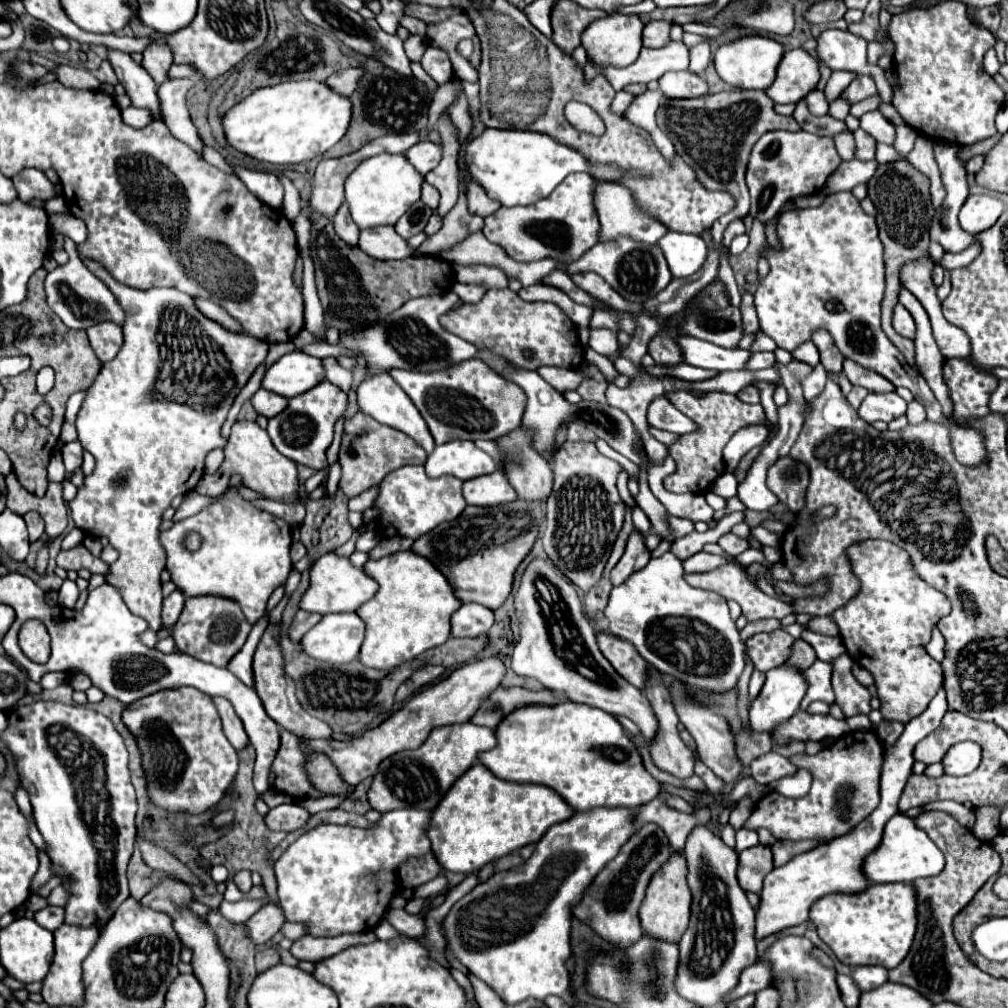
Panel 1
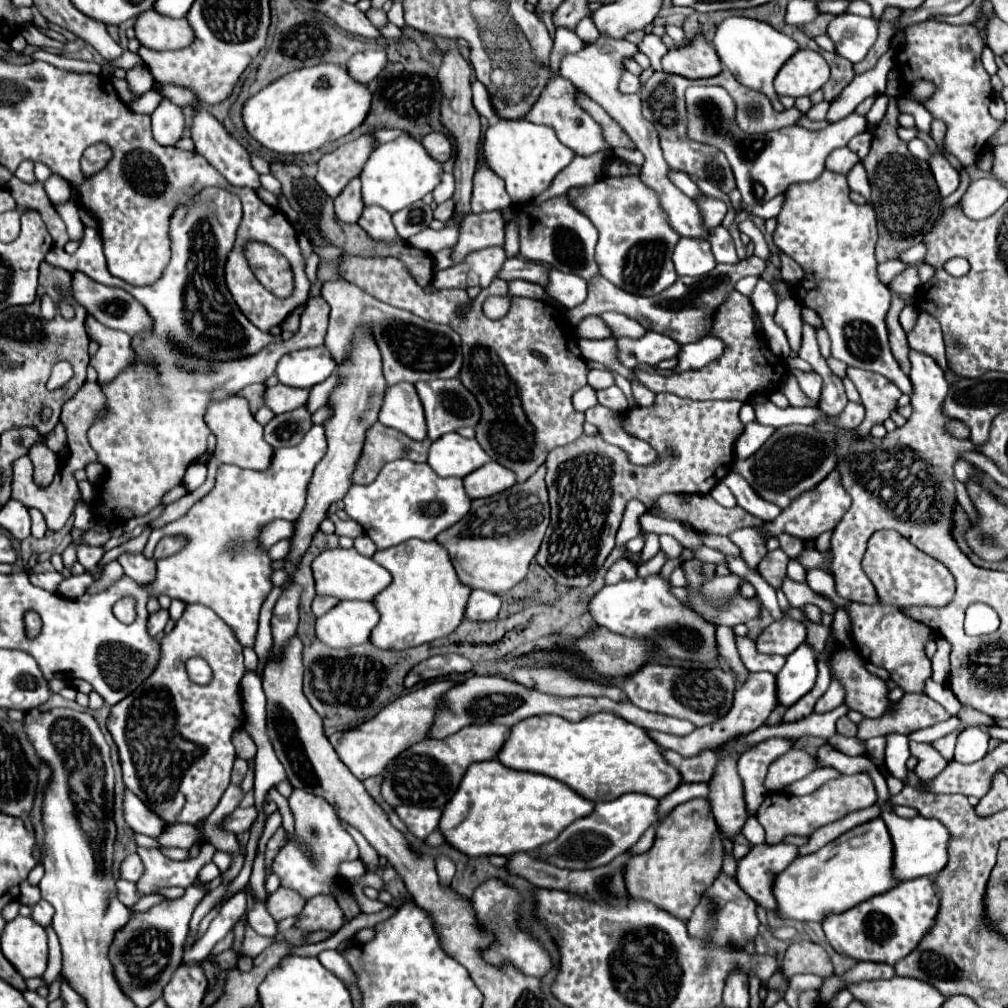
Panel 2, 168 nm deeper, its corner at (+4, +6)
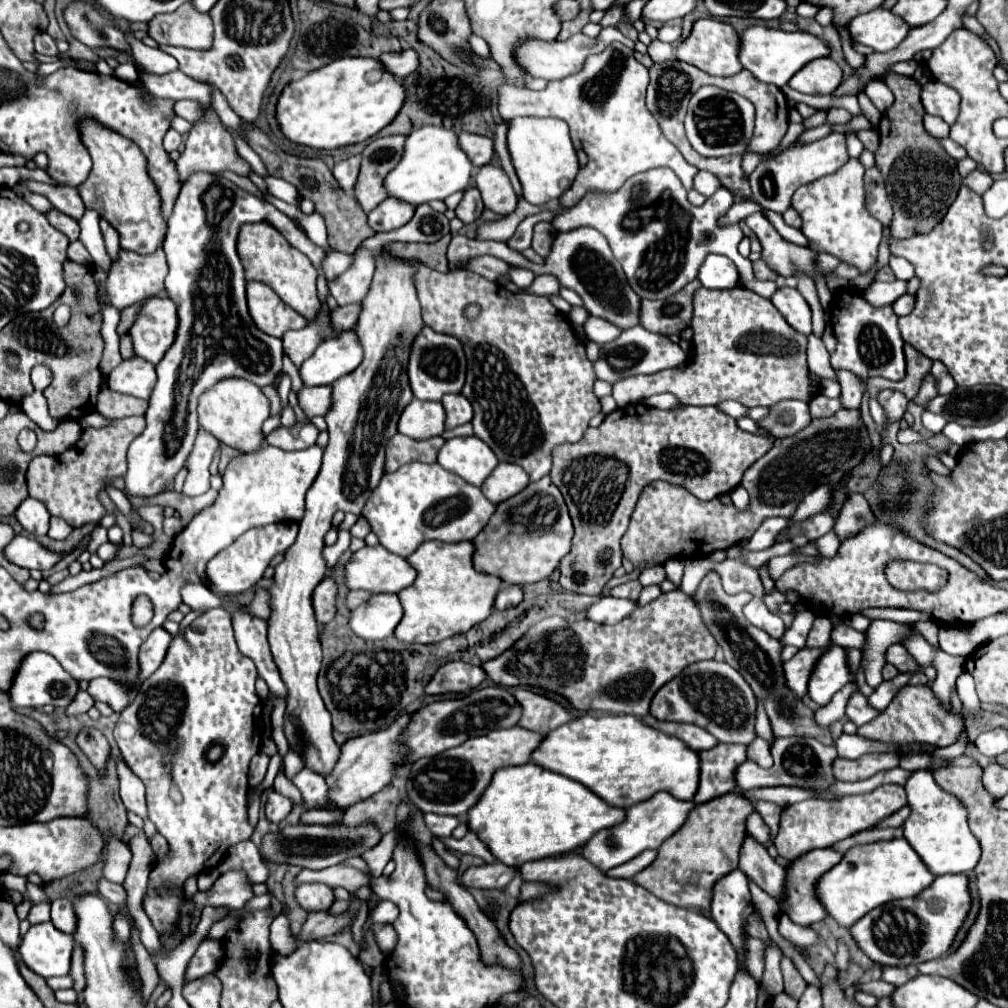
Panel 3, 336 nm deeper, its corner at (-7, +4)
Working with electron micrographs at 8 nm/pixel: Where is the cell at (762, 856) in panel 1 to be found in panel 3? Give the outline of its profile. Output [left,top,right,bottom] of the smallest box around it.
[786,849,844,925]

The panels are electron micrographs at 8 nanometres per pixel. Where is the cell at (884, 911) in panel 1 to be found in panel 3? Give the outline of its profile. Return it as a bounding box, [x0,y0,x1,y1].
[850,875,972,965]

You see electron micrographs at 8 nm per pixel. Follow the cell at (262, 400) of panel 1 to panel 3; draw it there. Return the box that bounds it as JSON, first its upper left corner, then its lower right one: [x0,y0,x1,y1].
[298,387,332,419]

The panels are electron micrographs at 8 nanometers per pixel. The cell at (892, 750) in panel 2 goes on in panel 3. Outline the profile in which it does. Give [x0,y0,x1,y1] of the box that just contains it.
[904,771,982,875]

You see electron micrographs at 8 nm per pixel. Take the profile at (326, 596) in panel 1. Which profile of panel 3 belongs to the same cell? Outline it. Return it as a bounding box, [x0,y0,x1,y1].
[346,545,416,593]

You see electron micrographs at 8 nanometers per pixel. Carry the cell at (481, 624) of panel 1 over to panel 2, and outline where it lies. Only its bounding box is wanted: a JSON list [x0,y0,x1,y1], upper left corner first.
[465,589,501,621]

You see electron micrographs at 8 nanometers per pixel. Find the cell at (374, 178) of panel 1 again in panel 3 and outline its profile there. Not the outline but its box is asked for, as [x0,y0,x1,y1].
[386,125,474,205]

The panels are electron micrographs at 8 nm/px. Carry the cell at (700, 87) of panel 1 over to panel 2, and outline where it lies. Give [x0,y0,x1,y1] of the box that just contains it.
[661,37,721,79]

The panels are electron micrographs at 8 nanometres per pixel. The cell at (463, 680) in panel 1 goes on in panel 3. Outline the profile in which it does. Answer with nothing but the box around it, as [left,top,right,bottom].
[324,715,410,809]

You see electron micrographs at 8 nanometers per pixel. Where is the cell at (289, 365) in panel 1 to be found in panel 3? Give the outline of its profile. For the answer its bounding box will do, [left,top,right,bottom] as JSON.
[300,329,362,385]

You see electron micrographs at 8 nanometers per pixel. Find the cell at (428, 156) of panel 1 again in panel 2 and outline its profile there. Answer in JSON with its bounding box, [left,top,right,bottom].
[421,133,451,163]

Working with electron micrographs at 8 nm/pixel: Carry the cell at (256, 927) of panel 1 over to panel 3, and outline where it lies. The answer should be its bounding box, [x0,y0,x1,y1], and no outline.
[296,883,334,913]

